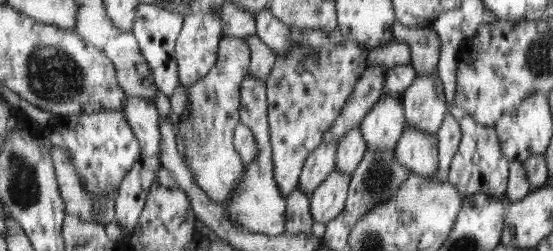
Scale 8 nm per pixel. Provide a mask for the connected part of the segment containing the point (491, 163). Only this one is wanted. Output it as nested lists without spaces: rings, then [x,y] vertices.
[[[460,114],[460,117],[461,141],[450,163],[448,183],[451,183],[463,198],[477,193],[495,197],[495,199],[505,197],[508,187],[509,161],[501,153],[501,143],[499,143],[496,129],[475,123],[469,115]]]

